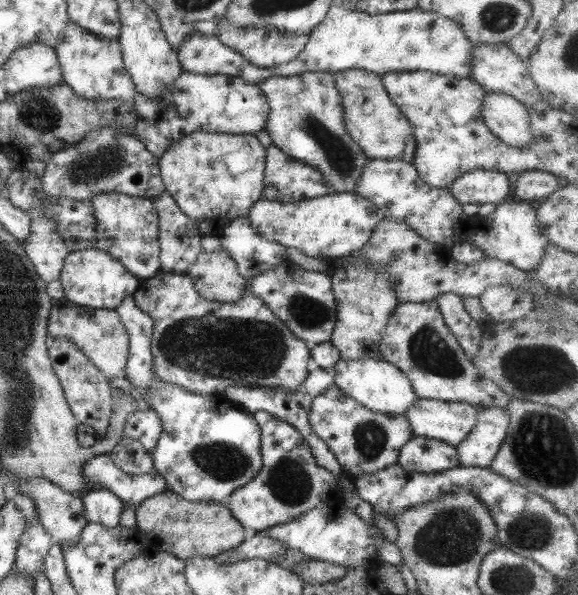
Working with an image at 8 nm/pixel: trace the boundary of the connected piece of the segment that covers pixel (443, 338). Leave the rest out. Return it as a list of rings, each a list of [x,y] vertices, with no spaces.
[[[435,299],[422,303],[399,303],[386,324],[386,331],[380,344],[380,353],[382,359],[394,364],[406,375],[418,398],[436,399],[443,402],[466,402],[475,407],[479,406],[481,409],[485,407],[507,409],[512,398],[491,379],[479,375],[477,367],[471,362],[470,357],[460,347],[458,340],[448,329]]]

